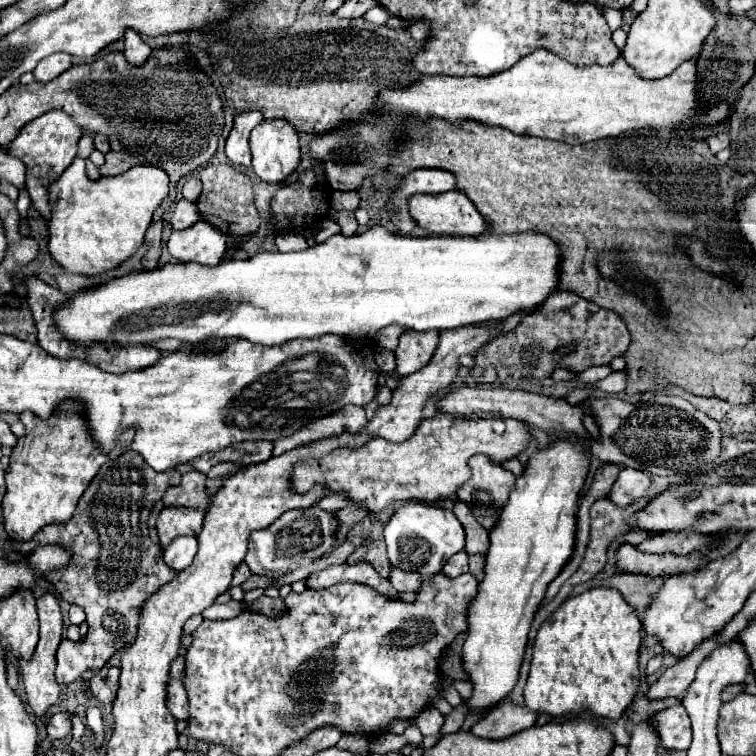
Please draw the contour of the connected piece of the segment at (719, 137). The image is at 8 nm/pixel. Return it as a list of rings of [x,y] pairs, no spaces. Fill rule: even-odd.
[[[727,133],[716,134],[707,138],[706,141],[714,155],[723,149],[730,148],[730,140]]]

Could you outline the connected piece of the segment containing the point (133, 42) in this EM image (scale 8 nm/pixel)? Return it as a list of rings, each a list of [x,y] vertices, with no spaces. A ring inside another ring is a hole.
[[[126,30],[124,34],[124,54],[130,60],[130,64],[142,64],[148,54],[150,54],[150,46],[142,42],[142,38],[134,32],[134,30]]]

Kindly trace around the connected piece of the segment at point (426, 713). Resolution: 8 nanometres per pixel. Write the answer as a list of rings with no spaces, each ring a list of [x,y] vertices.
[[[428,706],[420,712],[420,716],[416,718],[416,724],[424,736],[440,736],[444,716],[434,706]]]

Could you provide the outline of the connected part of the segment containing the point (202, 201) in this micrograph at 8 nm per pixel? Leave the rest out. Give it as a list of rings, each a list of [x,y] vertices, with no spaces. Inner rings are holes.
[[[214,166],[202,168],[200,180],[204,184],[202,194],[198,198],[198,210],[204,220],[212,226],[220,228],[224,234],[252,234],[258,230],[258,212],[254,208],[250,178],[234,166]]]

